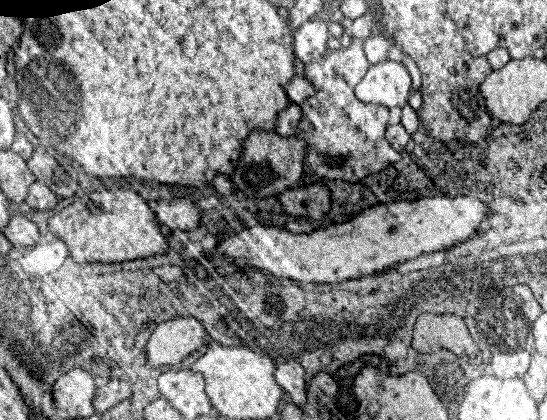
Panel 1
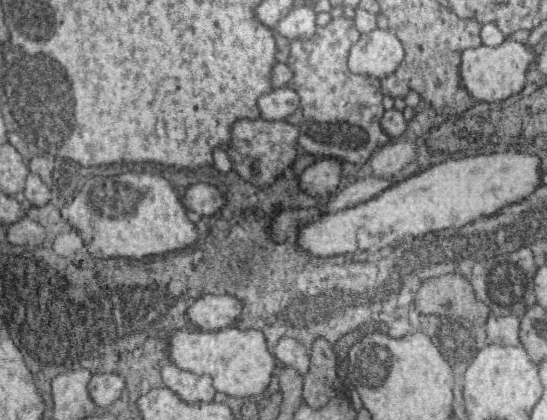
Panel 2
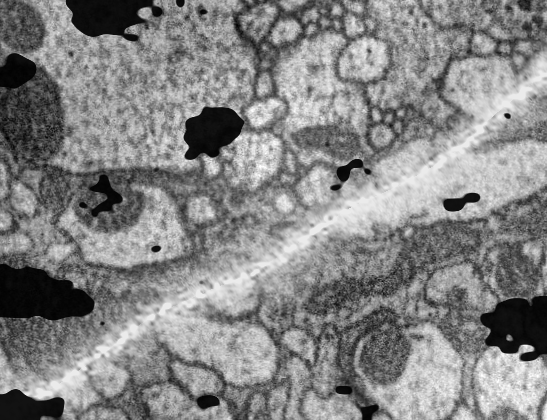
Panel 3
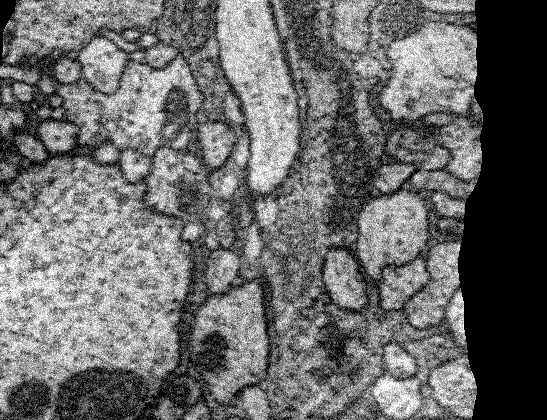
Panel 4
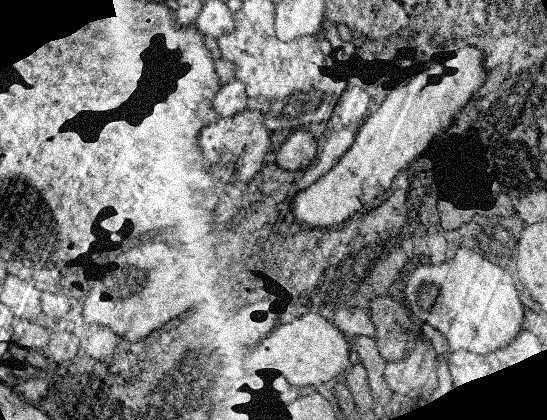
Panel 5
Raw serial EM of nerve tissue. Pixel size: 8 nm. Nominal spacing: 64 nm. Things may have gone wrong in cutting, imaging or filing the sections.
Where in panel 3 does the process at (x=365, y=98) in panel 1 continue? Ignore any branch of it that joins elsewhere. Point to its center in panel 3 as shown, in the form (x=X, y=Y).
(x=365, y=60)

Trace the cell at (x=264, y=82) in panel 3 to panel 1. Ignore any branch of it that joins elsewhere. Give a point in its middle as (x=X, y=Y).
(x=298, y=89)

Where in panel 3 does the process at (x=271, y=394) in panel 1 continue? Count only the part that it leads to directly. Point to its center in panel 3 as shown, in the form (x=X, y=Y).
(x=244, y=352)

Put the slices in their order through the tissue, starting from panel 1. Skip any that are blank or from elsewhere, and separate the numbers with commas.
1, 4, 5, 2, 3

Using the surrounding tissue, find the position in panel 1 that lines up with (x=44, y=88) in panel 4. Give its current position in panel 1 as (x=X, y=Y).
(x=355, y=26)

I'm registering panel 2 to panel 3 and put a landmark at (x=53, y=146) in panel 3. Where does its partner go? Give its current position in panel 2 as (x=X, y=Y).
(x=64, y=138)

